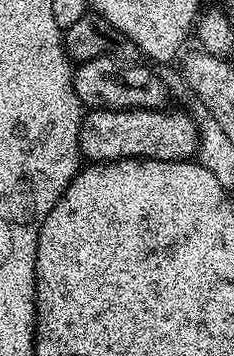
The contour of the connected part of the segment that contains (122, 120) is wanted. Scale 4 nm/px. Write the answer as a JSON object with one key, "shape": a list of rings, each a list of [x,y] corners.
{"shape":[[[95,108],[82,118],[78,145],[90,162],[107,160],[190,160],[198,155],[198,123],[189,111],[156,108]]]}

